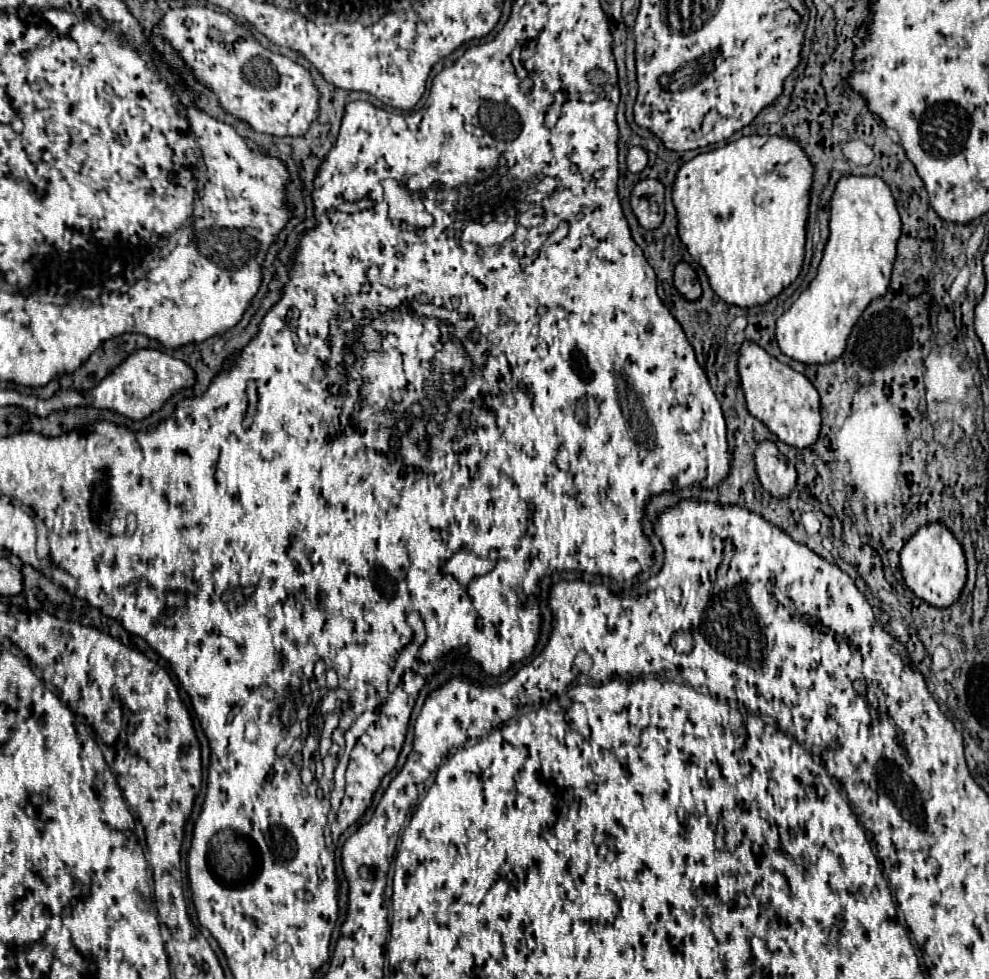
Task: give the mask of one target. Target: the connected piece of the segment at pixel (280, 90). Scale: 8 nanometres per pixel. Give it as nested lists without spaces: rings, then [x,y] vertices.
[[[185,6],[169,10],[159,22],[157,34],[173,44],[193,74],[219,96],[229,114],[249,122],[263,134],[303,136],[319,116],[319,90],[309,70],[283,54],[263,48],[255,38],[237,38],[233,42],[213,38],[213,30],[231,32],[235,26],[223,12],[207,6]]]

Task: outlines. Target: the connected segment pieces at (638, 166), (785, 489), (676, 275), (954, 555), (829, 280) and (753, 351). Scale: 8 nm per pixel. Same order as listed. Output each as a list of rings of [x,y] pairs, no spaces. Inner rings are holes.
[[[633,146],[633,148],[629,148],[625,162],[627,162],[629,172],[639,174],[647,166],[647,152],[641,146]]]
[[[763,440],[755,448],[755,470],[761,486],[777,498],[789,496],[795,488],[795,468],[777,450],[771,440]]]
[[[679,262],[675,266],[675,272],[673,272],[673,286],[679,290],[679,294],[683,294],[687,300],[695,302],[699,300],[701,296],[701,284],[697,280],[697,274],[695,270],[685,264],[685,262]]]
[[[943,524],[921,526],[905,542],[899,558],[901,558],[901,574],[907,588],[923,602],[935,608],[947,608],[959,598],[967,578],[965,556],[961,544],[955,540],[955,536],[951,536],[951,532],[947,532],[947,528],[943,528]]]
[[[841,176],[829,210],[829,240],[817,276],[775,324],[781,352],[803,364],[827,364],[843,354],[847,336],[863,308],[887,292],[901,232],[895,200],[879,176]]]
[[[745,340],[739,348],[737,372],[751,416],[761,420],[787,446],[807,448],[815,444],[821,430],[819,394],[803,374],[795,372],[787,364],[781,364],[775,356],[767,354],[759,344],[749,340]]]

